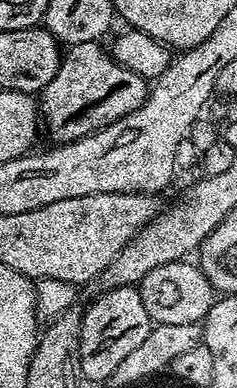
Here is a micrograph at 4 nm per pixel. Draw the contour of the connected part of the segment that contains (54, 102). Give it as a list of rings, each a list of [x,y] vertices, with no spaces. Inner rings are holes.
[[[101,42],[81,43],[75,47],[67,46],[62,56],[60,69],[56,71],[56,77],[52,77],[52,81],[48,81],[48,85],[40,92],[40,115],[44,120],[45,134],[46,131],[50,134],[51,144],[71,143],[77,139],[83,139],[85,135],[120,121],[120,117],[128,117],[128,113],[140,109],[140,105],[146,99],[147,80],[132,73],[132,69],[119,63],[117,58],[107,48],[106,52],[102,46]]]

